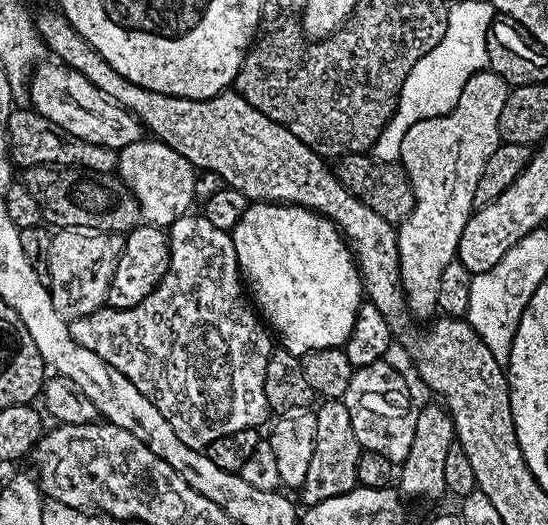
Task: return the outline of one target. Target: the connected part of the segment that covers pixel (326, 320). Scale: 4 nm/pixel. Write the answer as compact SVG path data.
M252 202L240 221L232 227L230 235L241 277L246 278L250 285L255 307L267 327L278 337L281 349L302 357L310 350L338 348L348 341L362 303L362 281L356 257L342 239L342 233L334 221L298 204Z

